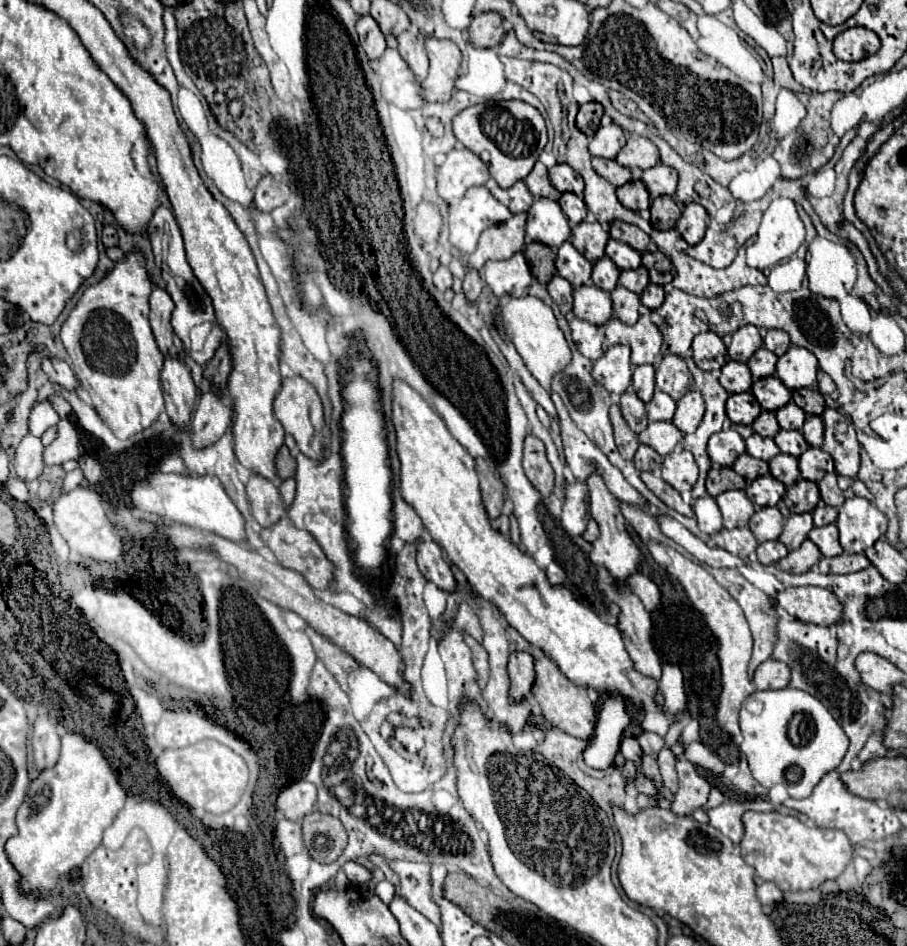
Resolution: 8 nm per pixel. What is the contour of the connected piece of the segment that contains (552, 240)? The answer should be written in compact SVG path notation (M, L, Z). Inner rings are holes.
M537 197L527 211L525 242L543 243L557 249L561 243L571 239L571 225L557 201Z

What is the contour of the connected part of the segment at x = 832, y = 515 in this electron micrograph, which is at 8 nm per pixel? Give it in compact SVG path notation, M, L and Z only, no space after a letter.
M823 501L815 507L815 511L813 511L813 519L815 519L815 525L817 527L823 527L823 525L829 525L829 523L833 523L835 519L837 519L837 509L835 507L829 507L829 505L825 505Z

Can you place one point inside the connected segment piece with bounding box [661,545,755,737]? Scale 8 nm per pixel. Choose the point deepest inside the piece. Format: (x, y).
(723, 615)

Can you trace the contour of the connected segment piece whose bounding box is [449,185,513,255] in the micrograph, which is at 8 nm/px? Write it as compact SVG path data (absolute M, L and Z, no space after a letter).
M485 185L473 187L449 209L449 239L463 255L471 255L477 249L481 231L507 221L511 215L513 213L499 203Z

